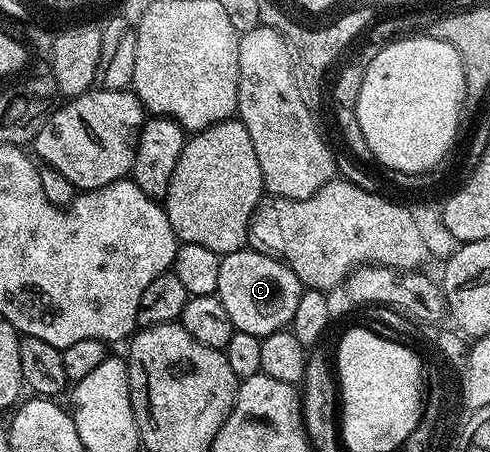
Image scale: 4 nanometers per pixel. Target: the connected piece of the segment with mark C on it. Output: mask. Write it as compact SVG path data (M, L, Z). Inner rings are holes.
M244 248L220 257L217 297L225 304L225 312L229 312L229 320L236 330L249 332L262 340L268 334L290 327L293 312L297 312L297 300L301 300L305 287L286 262L262 249L251 249Z

